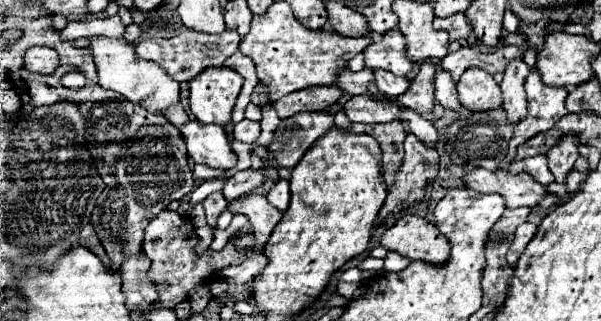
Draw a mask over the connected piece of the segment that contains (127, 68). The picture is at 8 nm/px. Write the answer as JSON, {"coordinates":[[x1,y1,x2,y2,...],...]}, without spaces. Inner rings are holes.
{"coordinates":[[95,37,91,39,91,55,97,65,99,73,99,87,111,89,121,93,127,101,151,111,151,113,163,113,171,105,179,103,179,83,173,81,159,65,153,65,153,61,145,61,135,57,133,47,119,39,107,39,107,37]]}

